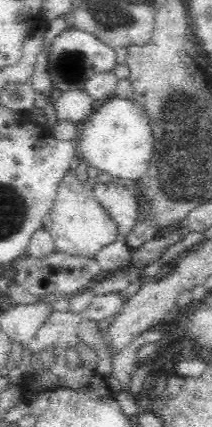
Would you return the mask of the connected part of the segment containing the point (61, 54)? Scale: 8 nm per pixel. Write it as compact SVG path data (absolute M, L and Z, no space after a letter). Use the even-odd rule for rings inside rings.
M68 25L51 38L51 46L47 52L47 72L51 88L61 93L67 90L82 90L82 84L97 72L107 72L116 65L115 49L105 46L93 35Z

